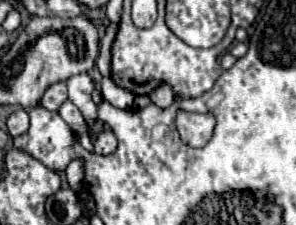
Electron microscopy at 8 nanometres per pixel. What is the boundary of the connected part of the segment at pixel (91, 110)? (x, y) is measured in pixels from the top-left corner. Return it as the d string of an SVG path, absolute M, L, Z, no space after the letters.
M88 73L74 75L66 81L66 85L68 85L68 99L82 111L82 115L88 123L94 123L96 121L96 103L92 101L94 83L92 83L90 75Z

